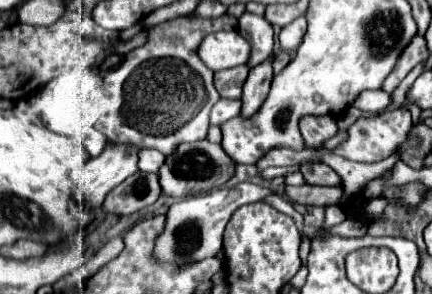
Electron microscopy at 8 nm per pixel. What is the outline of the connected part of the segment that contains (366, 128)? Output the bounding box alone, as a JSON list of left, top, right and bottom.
[333,108,413,164]

